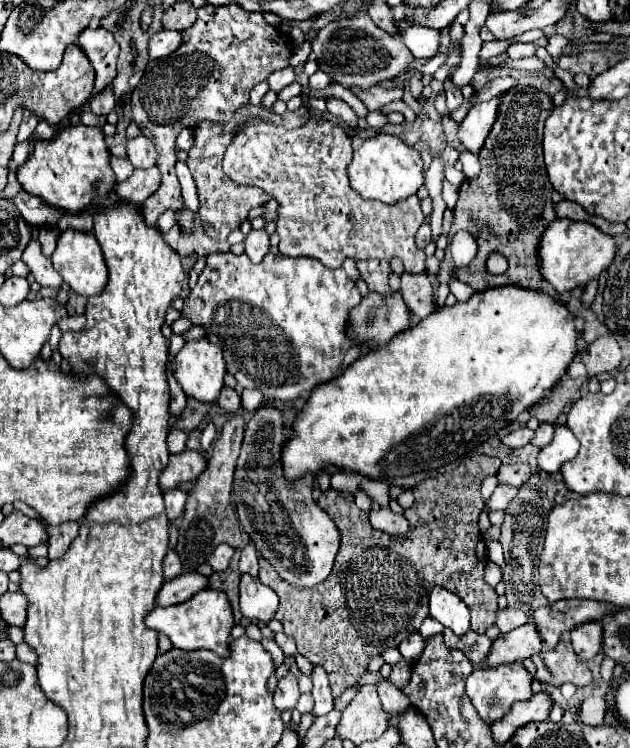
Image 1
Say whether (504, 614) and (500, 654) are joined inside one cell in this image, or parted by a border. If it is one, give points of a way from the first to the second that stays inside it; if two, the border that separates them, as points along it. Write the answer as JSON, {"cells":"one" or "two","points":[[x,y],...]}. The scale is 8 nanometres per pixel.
{"cells":"two","points":[[501,634],[510,633],[511,631],[513,631],[513,629],[518,629],[519,627],[522,627],[528,621],[528,618],[530,616]]}

